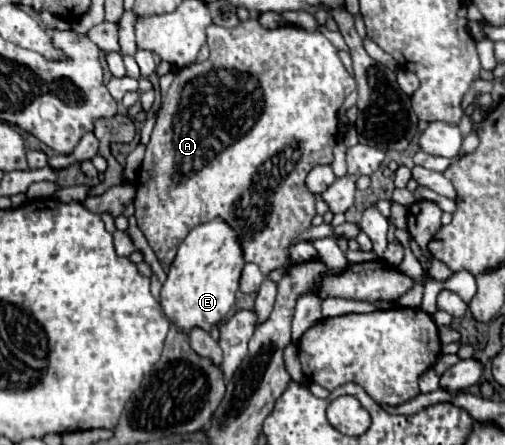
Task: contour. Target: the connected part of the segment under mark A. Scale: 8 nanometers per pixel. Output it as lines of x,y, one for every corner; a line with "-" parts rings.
248,18
246,22
240,22
236,28
222,28
222,26
210,24
206,34
208,34
210,58
200,64
188,66
174,78
162,102
162,108
158,112
158,120
156,120
152,138
148,142
146,158
142,162
142,170
140,170
138,184
136,184
136,198
134,198
136,214
134,216
150,248
154,250
158,260
164,264
170,264
174,260
178,246
182,244
182,240
188,236
188,232
194,226
210,222
212,218
220,216
238,230
246,262
258,264
262,274
268,276
272,270
282,268
288,262
292,240
312,226
312,218
316,210
314,210
314,194
306,188
306,176
314,166
332,162
332,148
336,144
336,132
338,132
338,110
344,98
356,88
356,80
344,70
334,44
320,32
306,32
304,28
296,28
296,26
282,26
276,30
268,30
258,22
258,18

